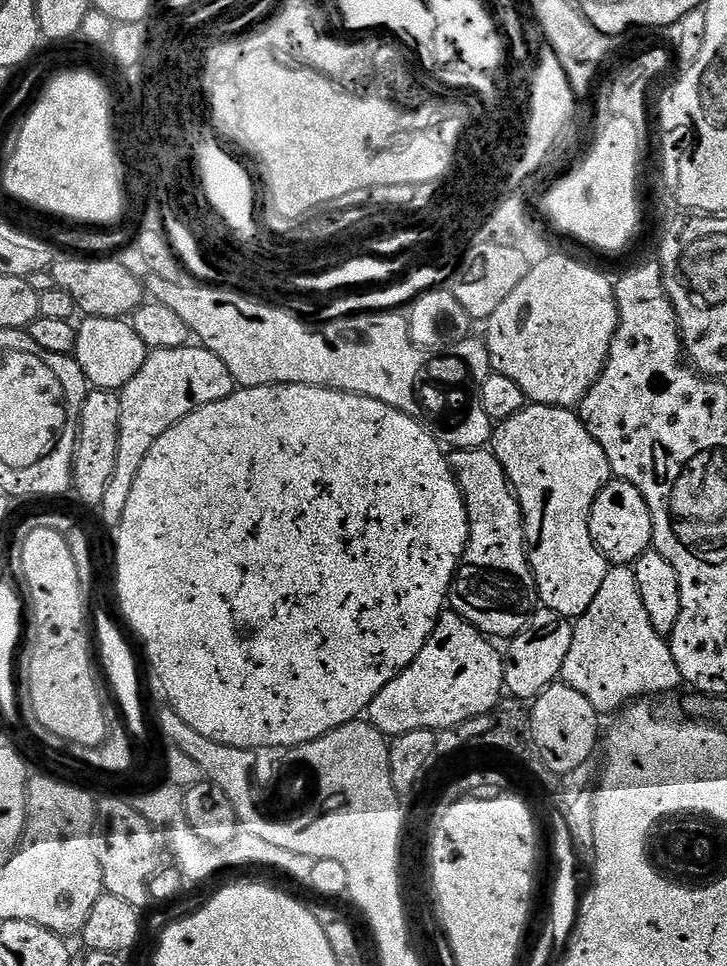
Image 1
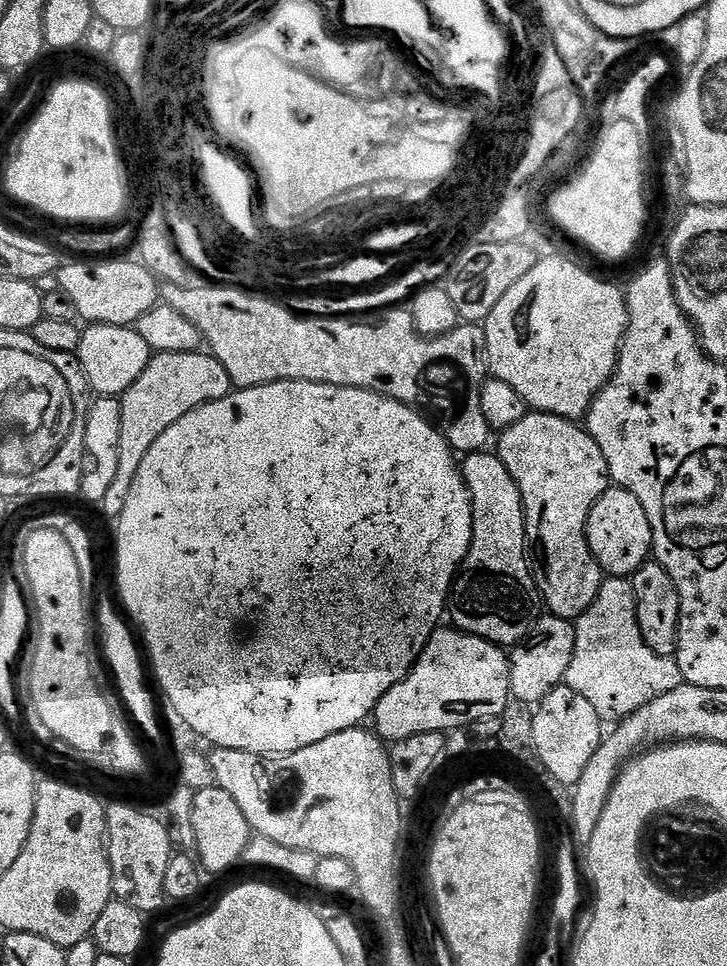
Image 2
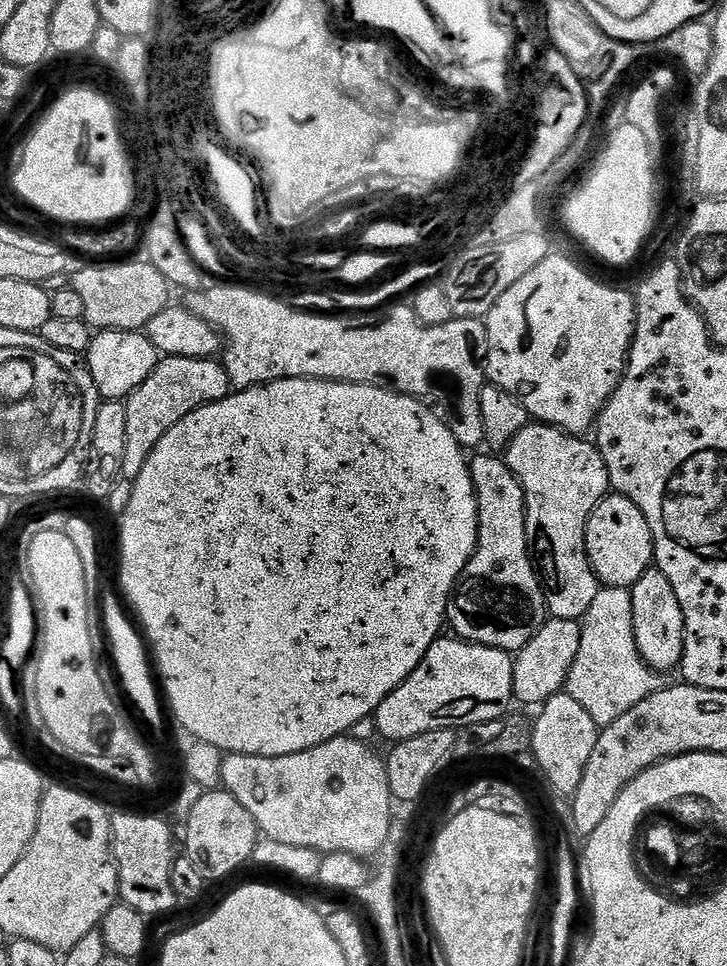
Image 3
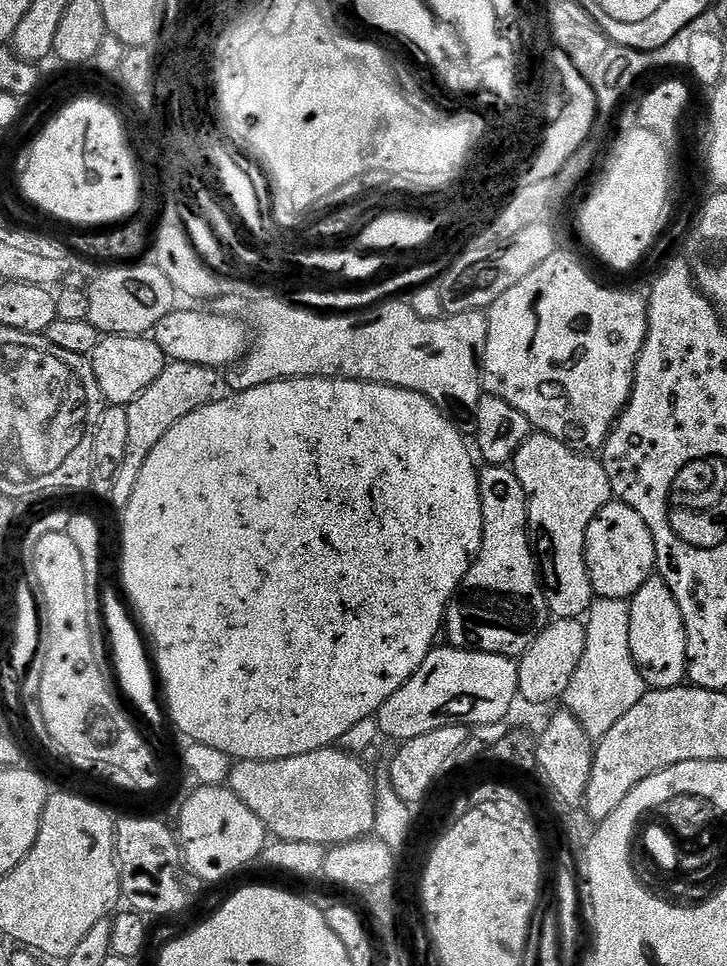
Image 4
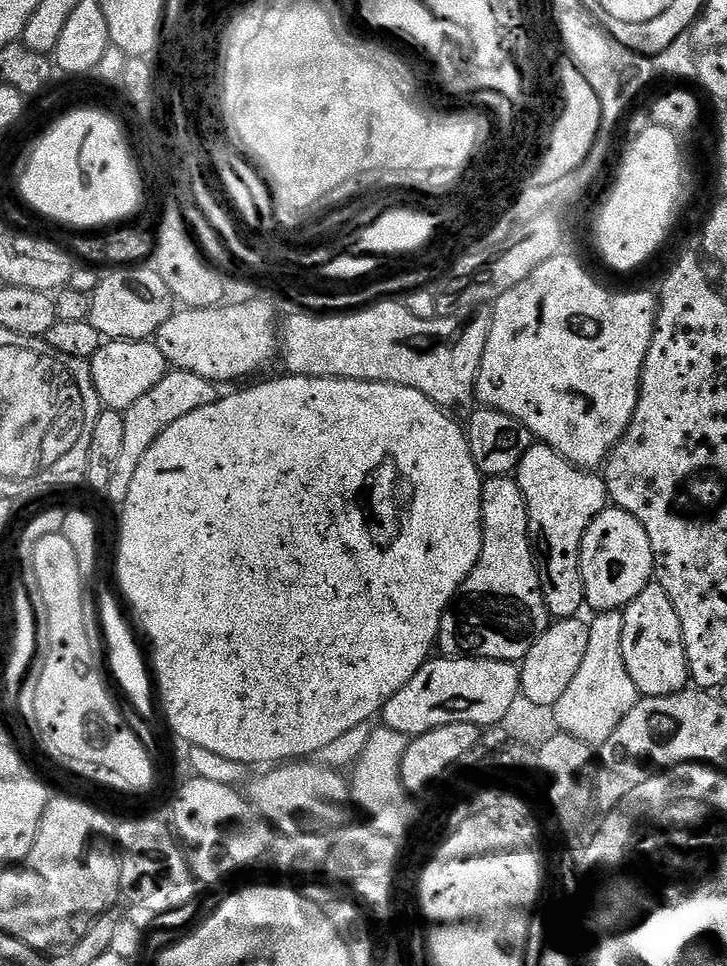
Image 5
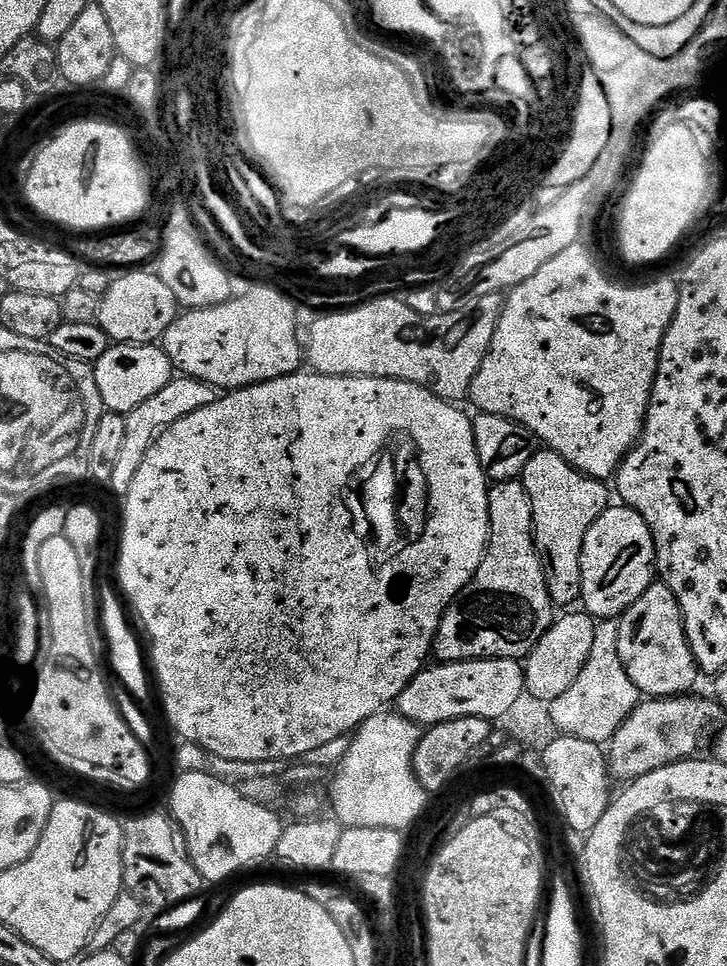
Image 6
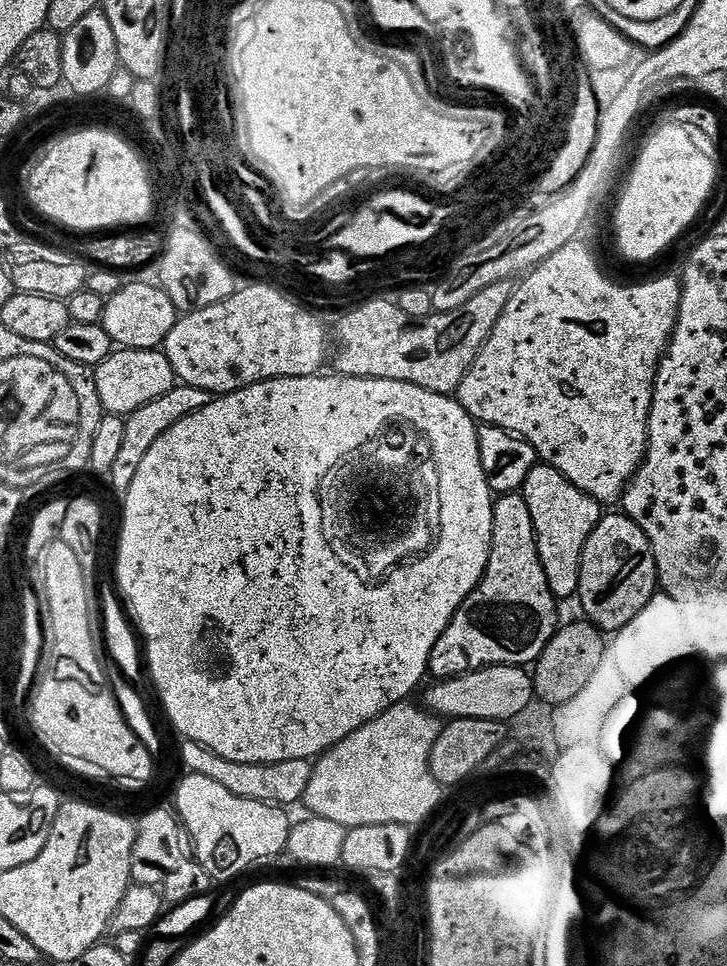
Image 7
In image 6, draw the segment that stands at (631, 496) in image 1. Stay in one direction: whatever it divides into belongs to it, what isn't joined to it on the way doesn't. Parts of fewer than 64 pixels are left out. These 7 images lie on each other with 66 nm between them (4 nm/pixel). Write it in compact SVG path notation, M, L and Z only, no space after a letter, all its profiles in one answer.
M609 506L590 526L582 546L583 611L600 622L623 616L654 582L655 563L656 547L642 514L632 508Z

